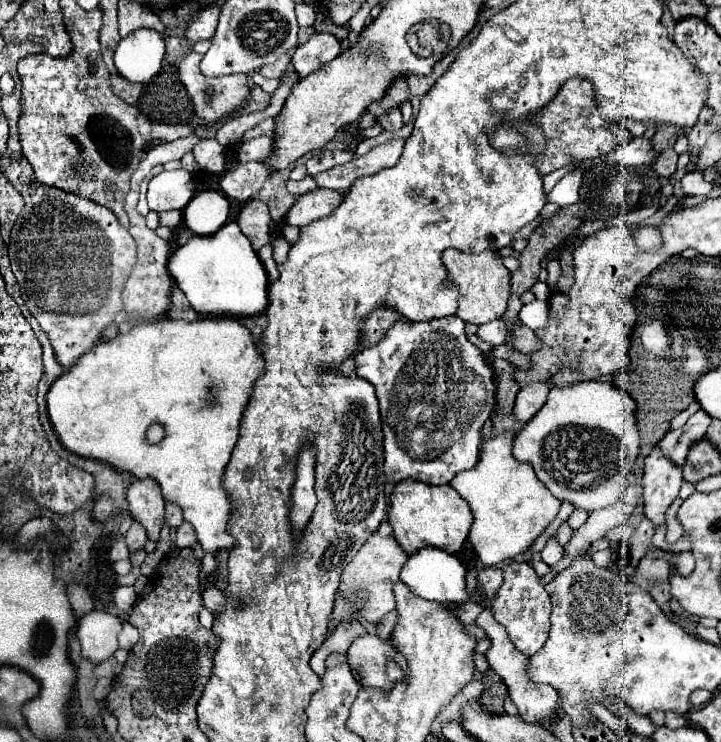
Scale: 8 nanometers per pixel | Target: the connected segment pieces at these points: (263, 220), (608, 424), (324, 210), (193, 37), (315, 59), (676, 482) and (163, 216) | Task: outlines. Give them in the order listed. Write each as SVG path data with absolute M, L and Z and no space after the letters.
M260 199L248 201L248 205L238 215L238 225L244 235L252 241L256 251L270 243L270 223L272 219L268 213L268 205Z
M584 381L576 385L552 387L548 401L540 409L540 413L536 413L536 417L532 417L532 421L528 421L522 427L522 431L516 435L514 457L518 461L532 463L536 477L560 501L570 501L578 509L586 509L586 511L604 509L620 499L628 483L626 475L632 471L636 457L640 455L640 437L638 437L634 411L636 411L636 403L620 389L612 387L610 383Z
M316 189L312 193L300 195L286 215L288 225L306 227L308 223L328 217L342 201L342 195L334 189Z
M210 5L210 7L202 9L198 13L198 17L194 21L190 21L188 31L186 31L186 39L190 43L210 39L214 35L214 31L216 31L216 25L218 25L218 13L220 13L218 5Z
M314 33L292 55L292 65L300 77L306 77L322 63L328 63L340 55L340 43L330 33Z
M660 447L644 459L644 515L654 525L664 523L668 505L678 497L682 485L682 467L672 463Z
M162 211L158 213L160 217L160 225L166 225L166 227L178 227L182 223L182 211Z

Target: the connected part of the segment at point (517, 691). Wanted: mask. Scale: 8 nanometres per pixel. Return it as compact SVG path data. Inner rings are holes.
M484 609L484 611L478 615L476 623L488 633L488 639L492 641L492 647L488 649L486 659L488 659L488 663L490 663L490 667L492 667L492 669L502 677L502 681L506 683L508 693L510 693L510 699L512 699L514 705L518 707L520 717L522 717L526 723L546 723L544 719L550 719L550 717L556 713L556 709L558 709L558 693L556 693L556 689L552 689L550 685L538 685L538 683L530 681L528 671L526 671L528 665L530 665L530 657L524 655L524 653L520 653L520 651L512 645L512 641L510 641L510 637L508 637L508 631L504 629L504 625L500 625L500 623L494 619L492 609Z

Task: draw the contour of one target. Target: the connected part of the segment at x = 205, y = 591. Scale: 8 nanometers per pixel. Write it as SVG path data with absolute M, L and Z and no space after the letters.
M202 587L200 595L202 595L204 605L206 605L208 611L218 613L218 611L224 607L224 601L226 601L226 599L224 599L224 595L222 595L222 591L220 591L218 587Z

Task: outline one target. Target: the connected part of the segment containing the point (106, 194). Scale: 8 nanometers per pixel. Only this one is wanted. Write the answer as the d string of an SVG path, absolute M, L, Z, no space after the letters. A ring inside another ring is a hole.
M46 53L28 55L18 63L18 75L22 79L22 115L18 123L22 153L30 161L36 179L66 193L76 193L84 199L92 199L94 203L112 209L122 225L130 225L124 211L124 199L130 189L130 177L138 169L140 153L154 139L176 141L180 137L192 135L194 127L186 123L168 125L150 121L138 107L128 105L120 97L116 97L112 93L112 87L108 85L108 77L104 77L100 69L92 73L92 65L88 65L88 61L80 57L80 53L72 53L68 57L50 57ZM72 157L80 157L80 161L100 161L100 169L92 173L92 181L72 181L72 177L68 177L68 161L72 161Z

